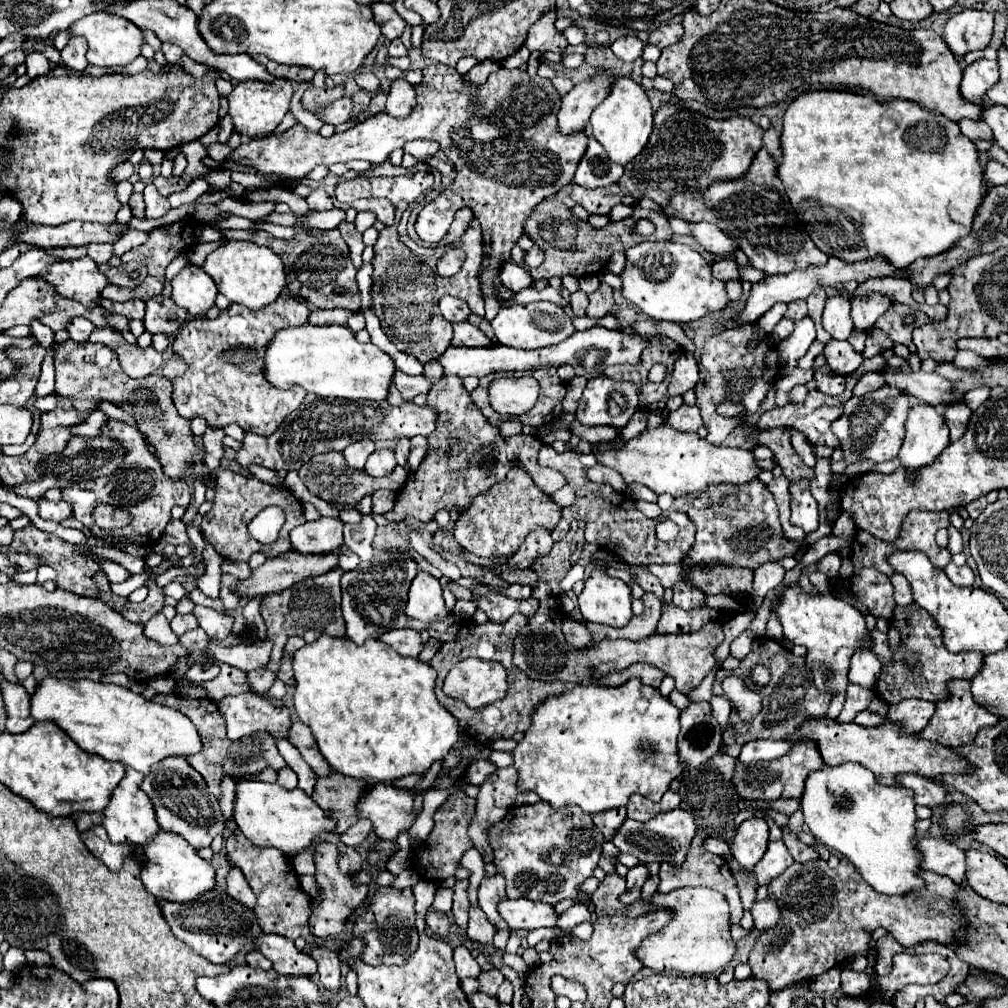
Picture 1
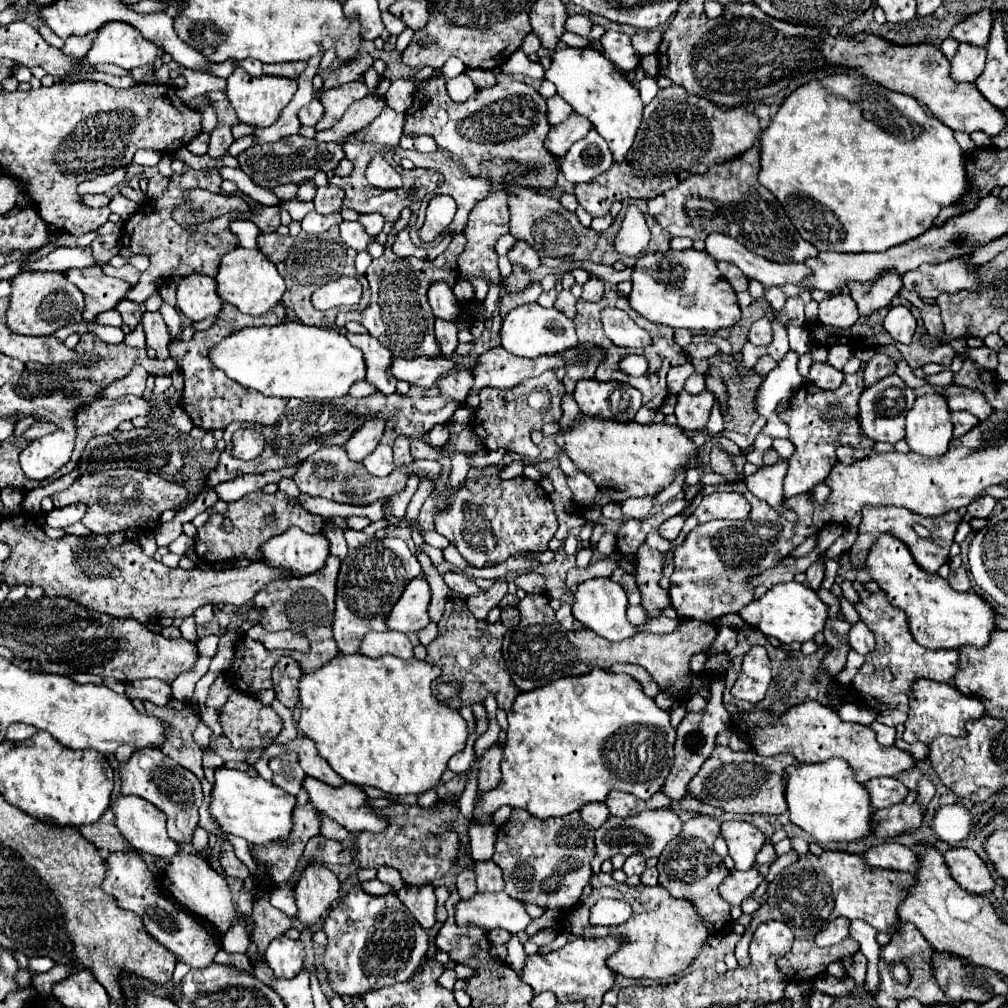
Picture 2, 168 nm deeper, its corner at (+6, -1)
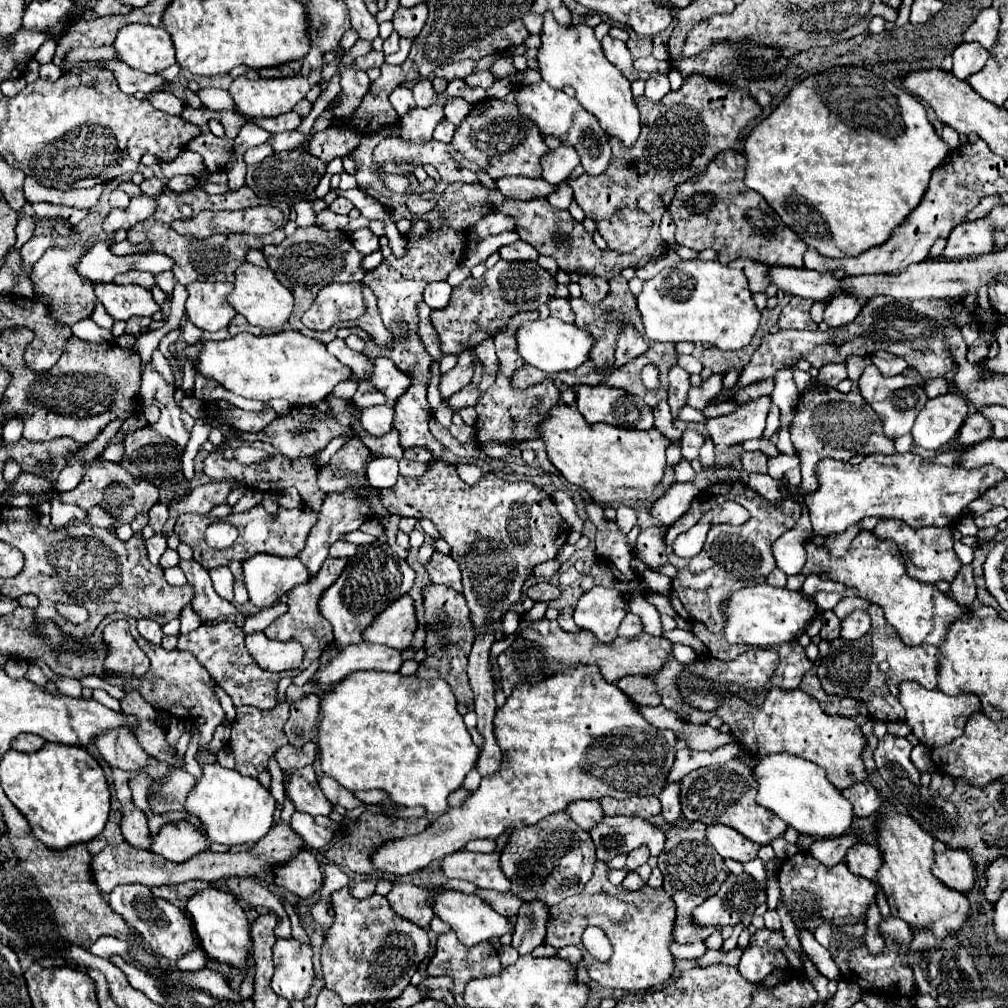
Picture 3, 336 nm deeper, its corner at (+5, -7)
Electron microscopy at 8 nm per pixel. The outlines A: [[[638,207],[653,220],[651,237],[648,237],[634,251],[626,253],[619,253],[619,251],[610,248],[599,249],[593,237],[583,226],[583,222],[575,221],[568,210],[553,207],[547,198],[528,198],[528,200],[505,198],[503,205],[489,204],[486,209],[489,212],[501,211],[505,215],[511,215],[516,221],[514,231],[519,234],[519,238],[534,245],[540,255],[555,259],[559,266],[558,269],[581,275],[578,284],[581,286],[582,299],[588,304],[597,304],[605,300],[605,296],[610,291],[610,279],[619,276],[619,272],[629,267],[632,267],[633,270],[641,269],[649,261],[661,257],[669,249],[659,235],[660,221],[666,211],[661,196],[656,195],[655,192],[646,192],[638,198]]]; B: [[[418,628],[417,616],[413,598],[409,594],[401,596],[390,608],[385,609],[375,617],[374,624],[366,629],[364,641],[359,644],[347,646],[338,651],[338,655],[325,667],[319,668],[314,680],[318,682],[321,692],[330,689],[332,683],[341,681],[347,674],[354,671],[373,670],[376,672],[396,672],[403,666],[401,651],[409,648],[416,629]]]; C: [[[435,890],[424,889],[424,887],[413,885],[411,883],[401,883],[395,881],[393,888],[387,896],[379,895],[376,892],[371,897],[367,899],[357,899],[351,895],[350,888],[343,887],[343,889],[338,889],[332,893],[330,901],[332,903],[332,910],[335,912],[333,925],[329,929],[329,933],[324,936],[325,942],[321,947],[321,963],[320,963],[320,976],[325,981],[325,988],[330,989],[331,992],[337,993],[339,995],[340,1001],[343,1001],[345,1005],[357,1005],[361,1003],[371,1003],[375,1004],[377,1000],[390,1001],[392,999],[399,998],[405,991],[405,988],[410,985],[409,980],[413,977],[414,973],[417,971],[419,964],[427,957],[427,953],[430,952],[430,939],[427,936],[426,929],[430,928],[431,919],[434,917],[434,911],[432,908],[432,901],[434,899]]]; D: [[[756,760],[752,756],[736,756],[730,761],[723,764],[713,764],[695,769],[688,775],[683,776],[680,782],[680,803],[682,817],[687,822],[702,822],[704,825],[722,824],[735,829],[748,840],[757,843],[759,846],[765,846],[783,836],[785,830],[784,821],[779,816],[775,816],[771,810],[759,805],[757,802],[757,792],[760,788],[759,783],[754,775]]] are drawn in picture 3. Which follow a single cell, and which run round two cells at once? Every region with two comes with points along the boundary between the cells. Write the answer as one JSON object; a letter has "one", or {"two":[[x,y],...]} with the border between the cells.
{"A":{"two":[[581,276],[583,274],[600,276],[609,283]]},"B":{"two":[[364,641],[386,644],[400,651]]},"C":{"two":[[386,896],[387,903],[400,916],[417,924],[424,930]]},"D":"one"}

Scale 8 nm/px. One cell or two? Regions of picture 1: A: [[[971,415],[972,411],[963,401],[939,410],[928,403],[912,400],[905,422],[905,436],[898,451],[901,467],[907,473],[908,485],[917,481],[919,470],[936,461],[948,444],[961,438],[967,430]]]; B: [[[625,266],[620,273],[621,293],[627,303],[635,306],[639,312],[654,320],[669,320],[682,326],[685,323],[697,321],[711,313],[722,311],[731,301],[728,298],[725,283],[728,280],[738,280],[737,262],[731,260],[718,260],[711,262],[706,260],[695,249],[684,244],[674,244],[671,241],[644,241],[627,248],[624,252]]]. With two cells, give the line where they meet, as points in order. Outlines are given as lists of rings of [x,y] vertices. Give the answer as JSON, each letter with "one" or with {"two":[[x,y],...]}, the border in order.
{"A":{"two":[[942,410],[947,427],[950,443]]},"B":{"two":[[711,262],[711,273],[724,283]]}}

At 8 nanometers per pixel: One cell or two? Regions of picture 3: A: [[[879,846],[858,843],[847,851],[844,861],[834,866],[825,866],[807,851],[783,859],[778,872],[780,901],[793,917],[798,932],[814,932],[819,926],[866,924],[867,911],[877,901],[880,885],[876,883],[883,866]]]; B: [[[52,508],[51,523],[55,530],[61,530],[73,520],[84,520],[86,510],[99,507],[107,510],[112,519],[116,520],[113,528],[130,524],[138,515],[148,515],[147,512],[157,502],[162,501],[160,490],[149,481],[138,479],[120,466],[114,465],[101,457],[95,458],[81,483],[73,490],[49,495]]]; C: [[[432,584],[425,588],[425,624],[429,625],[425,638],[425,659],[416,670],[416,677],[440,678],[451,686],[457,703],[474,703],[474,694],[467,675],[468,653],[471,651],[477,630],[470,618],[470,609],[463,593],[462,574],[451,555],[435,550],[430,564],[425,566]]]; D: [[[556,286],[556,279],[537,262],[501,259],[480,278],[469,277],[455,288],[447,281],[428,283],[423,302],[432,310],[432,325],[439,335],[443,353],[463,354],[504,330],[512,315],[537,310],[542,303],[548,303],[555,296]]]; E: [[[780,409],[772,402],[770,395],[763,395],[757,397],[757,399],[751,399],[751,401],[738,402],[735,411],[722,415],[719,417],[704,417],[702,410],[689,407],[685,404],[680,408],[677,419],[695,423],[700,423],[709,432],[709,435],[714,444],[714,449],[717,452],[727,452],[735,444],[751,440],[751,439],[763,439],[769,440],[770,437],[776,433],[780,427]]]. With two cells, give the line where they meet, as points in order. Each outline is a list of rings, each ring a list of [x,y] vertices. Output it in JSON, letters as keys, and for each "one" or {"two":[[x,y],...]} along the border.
{"A":{"two":[[845,859],[846,866],[854,874],[871,878],[875,881]]},"B":{"two":[[59,495],[58,498],[62,502],[79,506],[85,510]]},"C":{"two":[[432,584],[443,584],[461,593]]},"D":{"two":[[454,288],[446,307],[432,310]]},"E":{"two":[[772,402],[768,407],[768,414],[764,422],[765,427],[760,438]]}}

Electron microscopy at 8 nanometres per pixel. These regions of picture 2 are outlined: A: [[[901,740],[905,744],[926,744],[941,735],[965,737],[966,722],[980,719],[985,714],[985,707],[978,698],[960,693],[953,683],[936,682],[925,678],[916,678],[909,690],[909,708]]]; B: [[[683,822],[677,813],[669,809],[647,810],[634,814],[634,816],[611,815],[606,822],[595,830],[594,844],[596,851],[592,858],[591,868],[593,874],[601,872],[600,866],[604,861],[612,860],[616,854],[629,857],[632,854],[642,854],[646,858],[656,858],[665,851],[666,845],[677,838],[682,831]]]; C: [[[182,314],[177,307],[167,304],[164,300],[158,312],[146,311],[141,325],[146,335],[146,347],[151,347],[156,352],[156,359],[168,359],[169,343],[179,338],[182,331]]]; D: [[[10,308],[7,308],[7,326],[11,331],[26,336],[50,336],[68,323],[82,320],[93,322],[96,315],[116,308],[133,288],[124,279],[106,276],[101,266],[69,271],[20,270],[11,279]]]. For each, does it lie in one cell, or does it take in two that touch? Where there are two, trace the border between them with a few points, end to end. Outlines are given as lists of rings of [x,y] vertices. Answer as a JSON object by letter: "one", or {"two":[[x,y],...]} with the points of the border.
{"A":"one","B":"one","C":{"two":[[159,311],[165,325],[171,339]]},"D":{"two":[[65,272],[64,276],[83,294],[83,319]]}}

